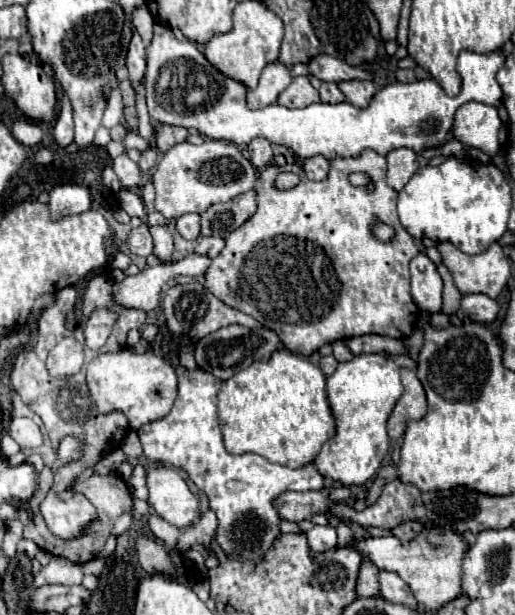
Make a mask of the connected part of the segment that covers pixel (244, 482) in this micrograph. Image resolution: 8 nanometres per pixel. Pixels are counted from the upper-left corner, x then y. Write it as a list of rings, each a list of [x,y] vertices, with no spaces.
[[[177,356],[169,358],[169,364],[175,368],[179,378],[179,394],[167,416],[137,430],[143,444],[143,454],[151,462],[183,468],[187,476],[207,494],[209,506],[219,518],[219,528],[215,534],[219,546],[227,554],[235,554],[243,560],[257,560],[265,554],[265,550],[269,550],[273,538],[279,534],[279,516],[277,510],[273,510],[271,500],[287,490],[321,490],[323,476],[313,464],[287,468],[273,464],[259,454],[229,454],[217,422],[217,392],[221,382],[201,368],[183,368]]]

